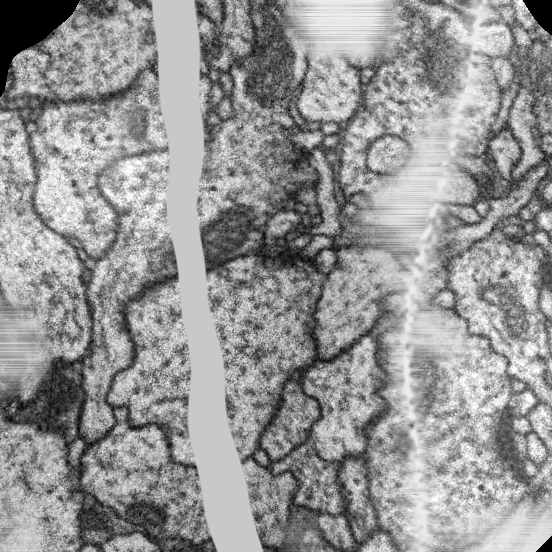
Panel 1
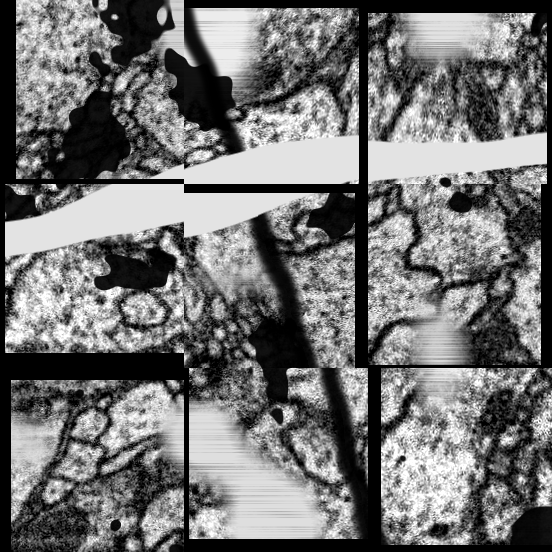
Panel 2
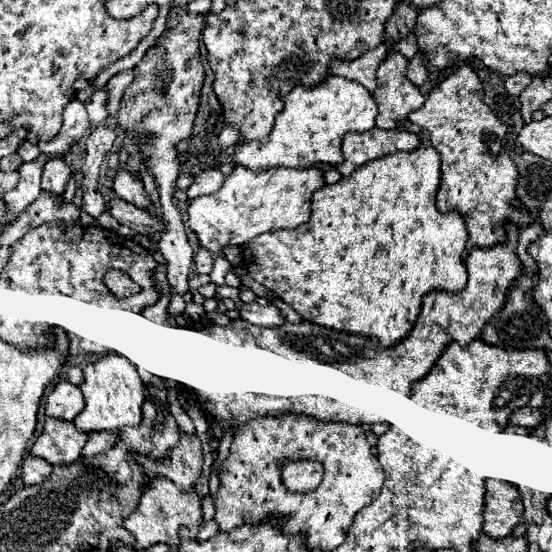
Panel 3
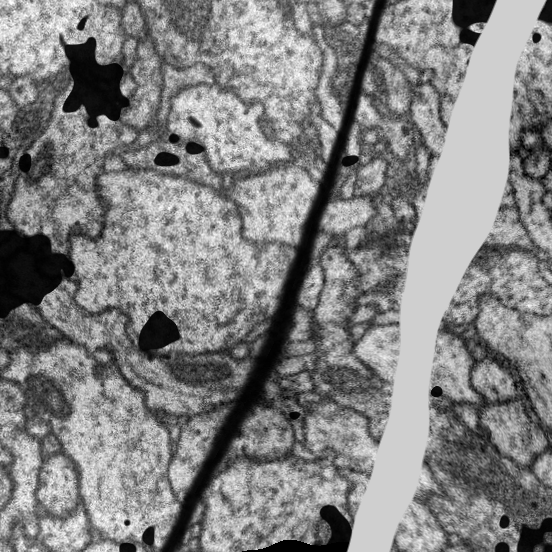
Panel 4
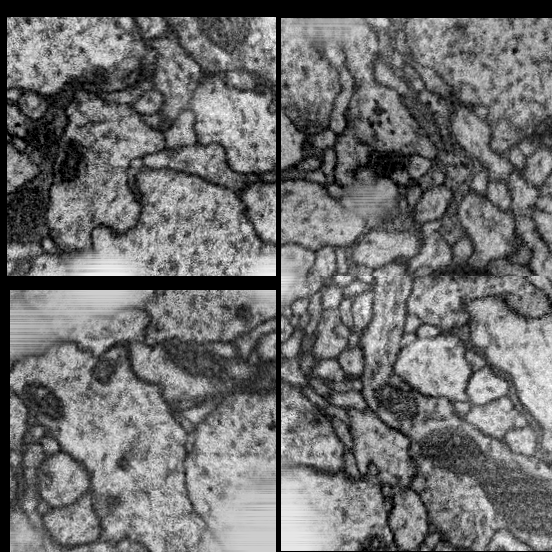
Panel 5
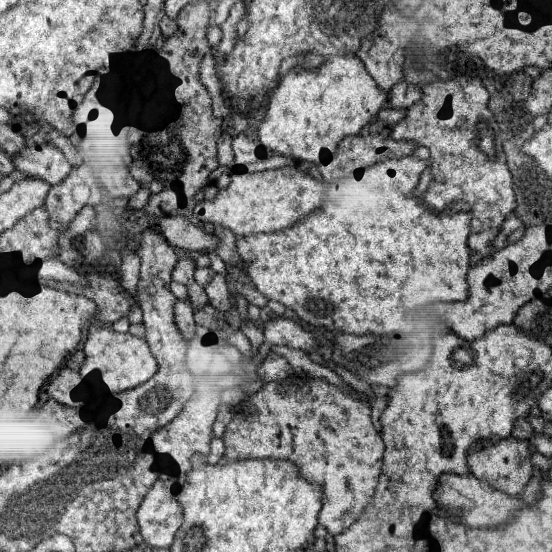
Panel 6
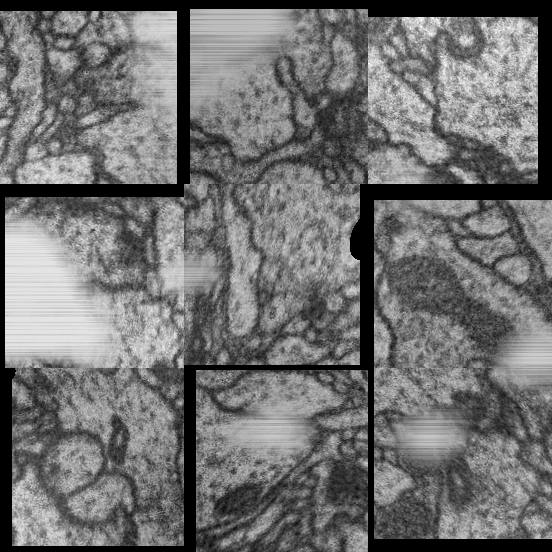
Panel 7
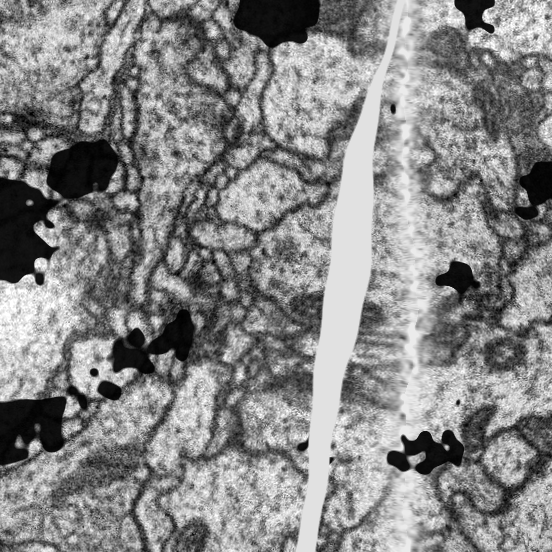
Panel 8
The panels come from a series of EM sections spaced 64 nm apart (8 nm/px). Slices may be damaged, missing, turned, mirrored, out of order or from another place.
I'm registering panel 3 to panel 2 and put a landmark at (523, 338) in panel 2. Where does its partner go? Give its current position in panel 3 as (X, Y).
(548, 329)

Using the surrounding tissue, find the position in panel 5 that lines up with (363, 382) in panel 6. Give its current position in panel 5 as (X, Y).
(201, 391)

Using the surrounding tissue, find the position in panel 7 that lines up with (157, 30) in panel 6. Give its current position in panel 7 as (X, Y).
(216, 216)

